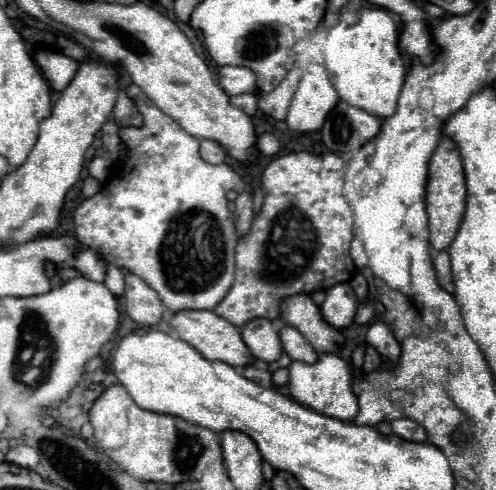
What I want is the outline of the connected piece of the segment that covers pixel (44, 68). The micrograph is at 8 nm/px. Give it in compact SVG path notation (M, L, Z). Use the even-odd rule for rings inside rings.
M41 50L35 54L35 62L39 66L39 70L43 72L43 76L47 78L49 86L57 92L63 92L63 88L67 88L67 84L73 80L79 62L57 52L57 50Z

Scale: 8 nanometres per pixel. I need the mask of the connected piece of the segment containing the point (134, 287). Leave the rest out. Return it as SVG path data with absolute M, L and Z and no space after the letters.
M127 274L125 278L125 310L143 328L155 326L163 316L163 304L157 292L135 274Z

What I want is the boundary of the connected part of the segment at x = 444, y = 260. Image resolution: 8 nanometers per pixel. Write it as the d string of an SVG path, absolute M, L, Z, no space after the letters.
M437 252L433 260L435 272L437 272L437 282L443 290L453 294L453 278L451 278L451 266L449 266L449 254L447 252Z

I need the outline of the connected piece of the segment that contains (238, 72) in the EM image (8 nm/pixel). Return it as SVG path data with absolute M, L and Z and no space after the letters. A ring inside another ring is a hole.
M223 66L223 68L219 68L219 86L229 96L255 92L255 74L249 68Z

